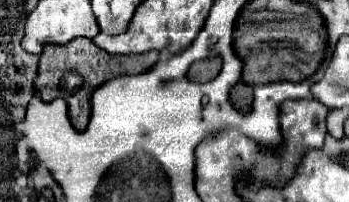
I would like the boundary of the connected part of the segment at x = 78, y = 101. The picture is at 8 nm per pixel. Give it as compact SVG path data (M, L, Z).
M73 39L67 45L45 45L39 61L35 89L39 91L39 97L47 103L57 97L63 97L67 101L73 127L77 131L83 131L91 115L93 89L119 75L141 75L143 71L149 71L157 63L157 57L159 51L147 51L139 55L109 55L89 39Z

